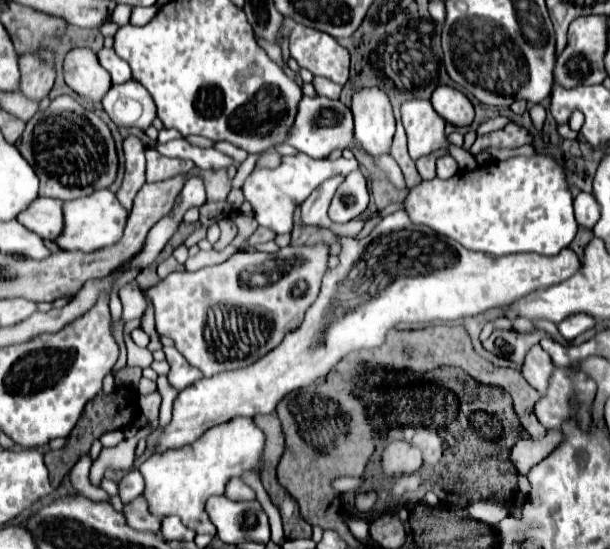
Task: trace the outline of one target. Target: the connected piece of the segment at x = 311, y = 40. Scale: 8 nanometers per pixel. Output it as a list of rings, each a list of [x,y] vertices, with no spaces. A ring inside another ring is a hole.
[[[284,17],[282,25],[280,25],[280,39],[288,39],[290,55],[298,61],[300,67],[312,71],[318,77],[326,77],[326,79],[330,79],[338,85],[346,85],[350,55],[346,53],[346,49],[334,37],[330,37],[330,35],[318,31],[318,29],[310,29],[306,25],[300,25],[290,17]]]

